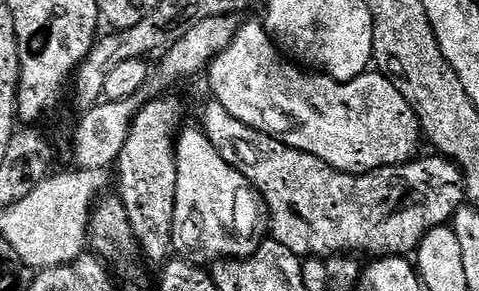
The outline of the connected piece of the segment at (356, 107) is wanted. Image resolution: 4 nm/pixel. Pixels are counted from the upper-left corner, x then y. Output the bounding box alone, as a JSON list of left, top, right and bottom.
[208,21,423,174]

